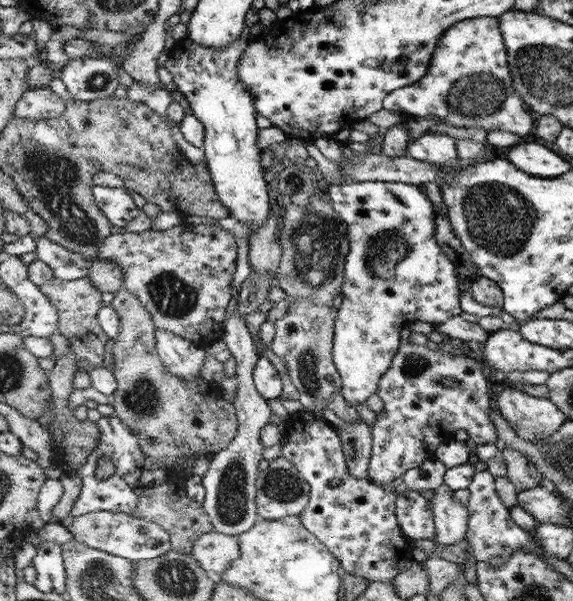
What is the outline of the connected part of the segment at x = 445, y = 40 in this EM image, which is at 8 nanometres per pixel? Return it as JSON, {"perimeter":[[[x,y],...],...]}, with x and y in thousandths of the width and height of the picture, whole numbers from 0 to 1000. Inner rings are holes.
{"perimeter":[[[831,28],[803,35],[775,55],[754,95],[745,126],[724,140],[677,155],[668,178],[717,195],[768,196],[796,211],[838,211],[852,221],[859,211],[901,221],[908,228],[928,215],[928,190],[911,161],[901,156],[897,125],[892,121],[883,72],[866,28]]]}

